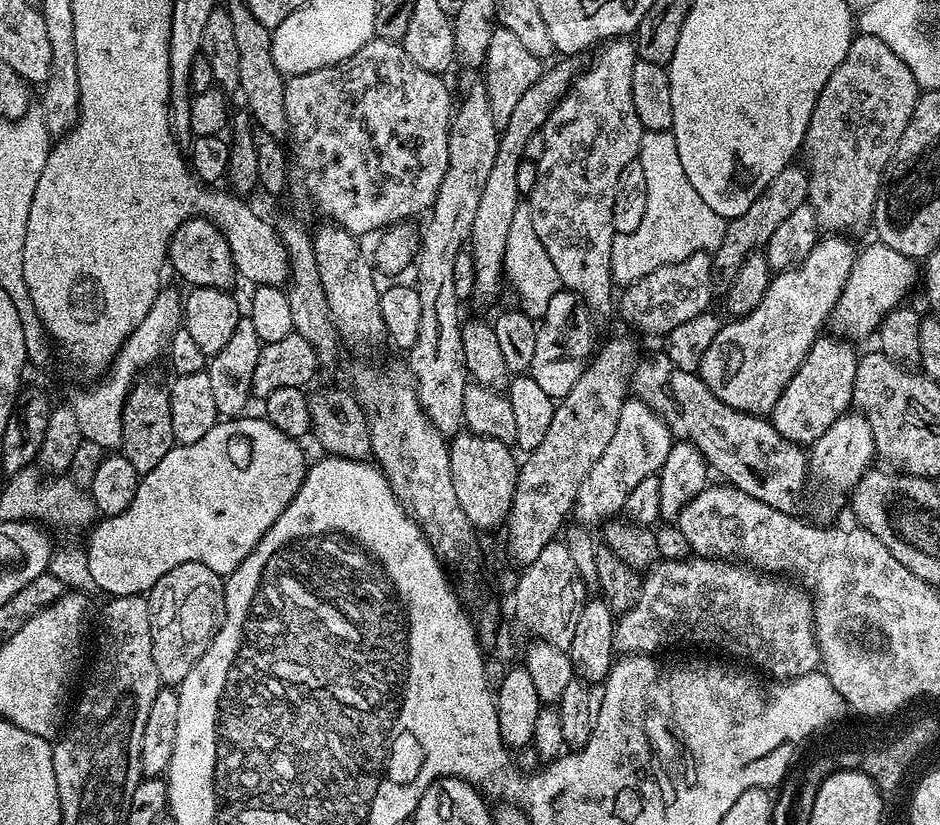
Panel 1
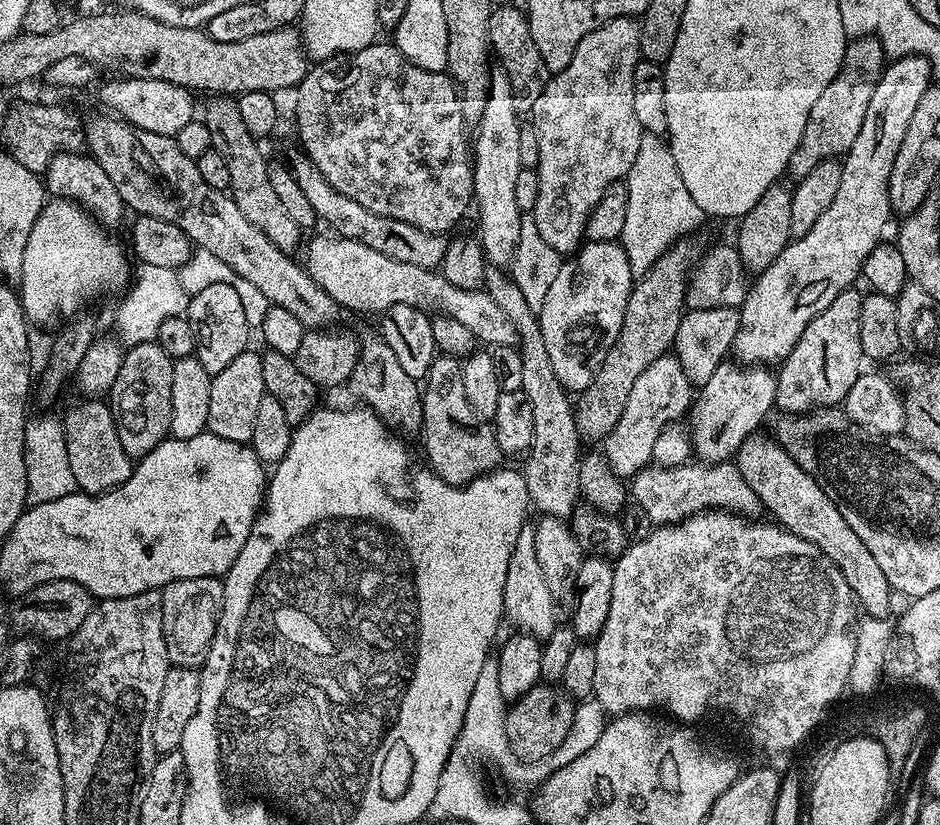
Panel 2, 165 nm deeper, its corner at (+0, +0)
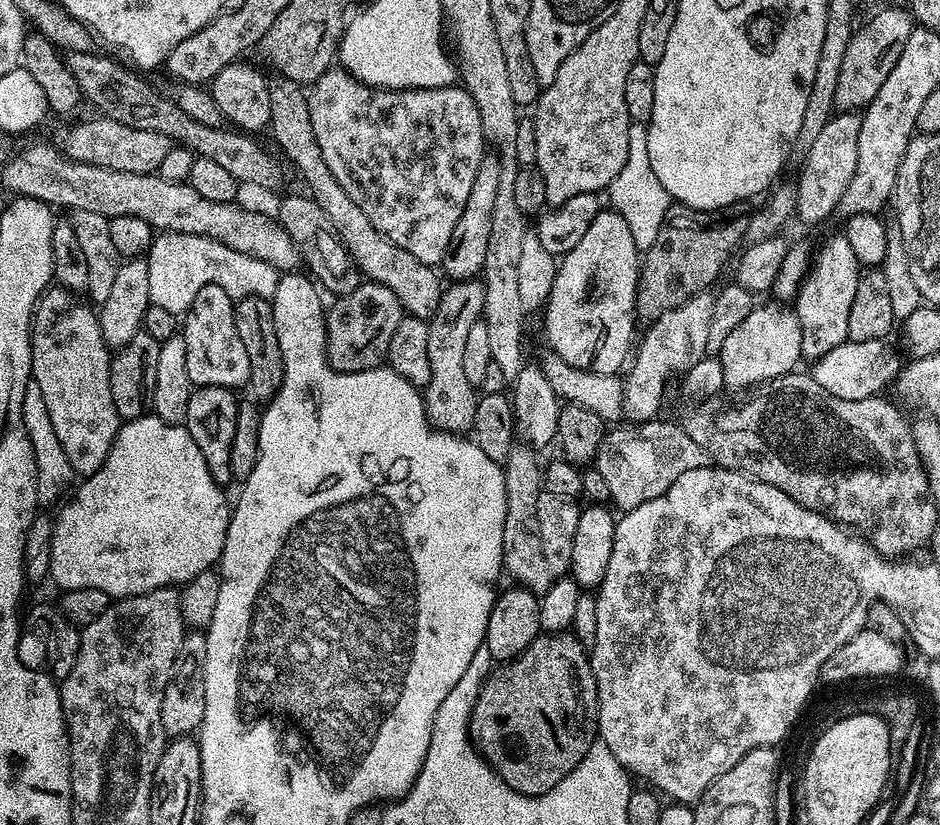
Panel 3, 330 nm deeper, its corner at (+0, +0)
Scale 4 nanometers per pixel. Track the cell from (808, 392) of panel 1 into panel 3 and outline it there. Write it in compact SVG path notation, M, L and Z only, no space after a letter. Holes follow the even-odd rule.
M843 234L826 237L820 249L817 252L815 249L808 275L794 297L794 311L802 326L801 357L808 359L809 356L809 361L815 362L848 340L850 306L854 303L854 290L858 287L861 271L862 265Z

